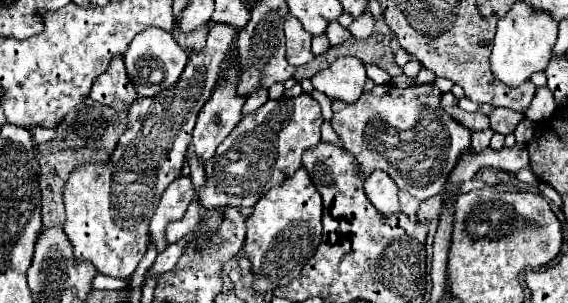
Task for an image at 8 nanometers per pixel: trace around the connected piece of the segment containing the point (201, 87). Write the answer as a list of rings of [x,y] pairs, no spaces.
[[[211,23],[205,47],[189,55],[189,63],[177,83],[153,97],[139,97],[129,107],[127,131],[121,135],[109,163],[85,165],[71,173],[63,199],[67,211],[65,233],[73,245],[75,261],[91,261],[97,273],[115,279],[133,275],[147,251],[147,225],[159,207],[159,197],[181,173],[195,119],[217,85],[221,63],[237,33],[231,25]]]

